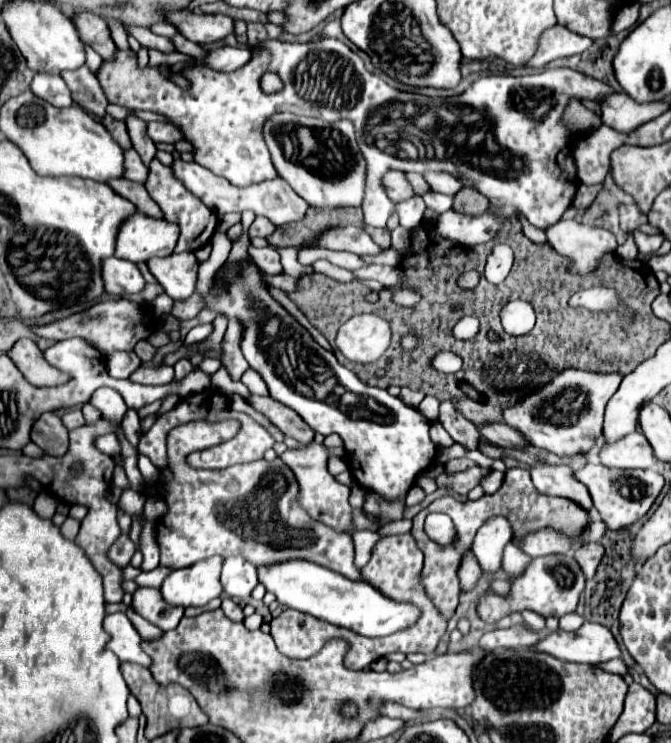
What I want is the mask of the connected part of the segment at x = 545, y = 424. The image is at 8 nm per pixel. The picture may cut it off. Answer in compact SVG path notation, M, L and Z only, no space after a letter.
M564 369L556 375L554 383L546 385L542 393L534 393L526 405L514 405L514 409L506 409L504 423L522 431L534 447L546 449L558 457L588 453L596 445L596 439L602 435L604 409L614 391L618 391L620 381L620 373L602 375L580 369Z

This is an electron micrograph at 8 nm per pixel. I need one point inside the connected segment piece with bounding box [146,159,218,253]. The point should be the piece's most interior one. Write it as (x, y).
(197, 223)

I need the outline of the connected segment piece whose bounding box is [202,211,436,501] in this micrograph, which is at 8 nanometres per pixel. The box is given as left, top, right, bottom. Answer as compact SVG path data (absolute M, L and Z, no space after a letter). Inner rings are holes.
M244 211L242 213L242 235L232 243L232 251L226 259L226 263L220 267L220 281L212 281L210 289L202 293L204 309L210 309L216 315L226 315L228 319L236 319L242 325L242 353L250 367L262 375L266 381L270 395L288 405L290 409L298 411L300 417L316 429L316 433L330 435L338 433L344 441L346 453L348 453L348 467L352 477L368 491L380 495L386 501L396 501L406 495L406 491L416 483L416 477L432 467L436 461L436 445L430 439L430 421L416 409L406 405L400 397L392 397L386 389L370 387L362 383L356 373L346 369L344 365L338 363L334 353L322 349L310 333L270 295L270 289L264 281L264 271L250 263L248 255L248 245L250 241L246 239L248 227L254 221L254 213ZM368 401L374 401L374 409L368 407Z

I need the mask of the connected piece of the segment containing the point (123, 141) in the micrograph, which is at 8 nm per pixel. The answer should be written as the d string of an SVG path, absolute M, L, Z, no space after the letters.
M106 115L106 117L102 119L102 123L104 123L104 127L110 131L110 135L118 141L118 145L120 145L122 149L130 149L130 147L132 147L132 141L130 141L130 137L128 137L128 131L126 131L124 121L118 121L118 119Z

